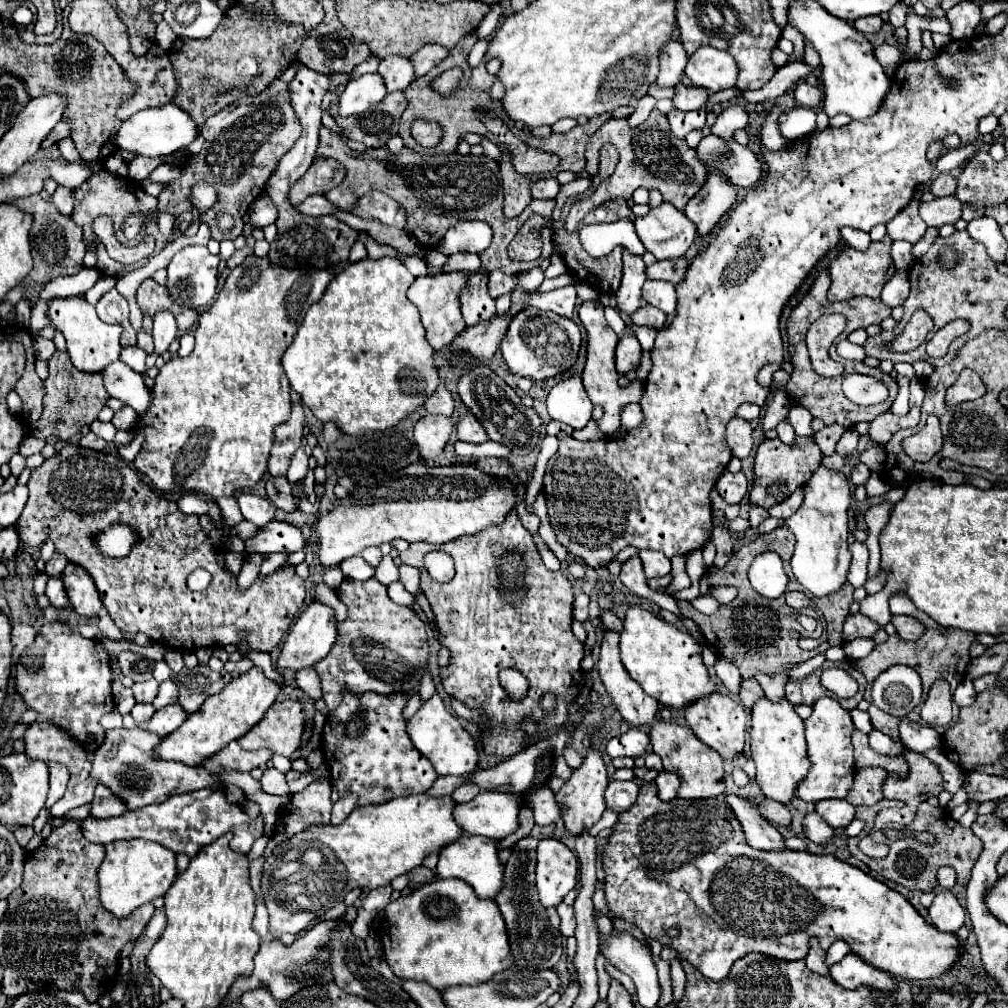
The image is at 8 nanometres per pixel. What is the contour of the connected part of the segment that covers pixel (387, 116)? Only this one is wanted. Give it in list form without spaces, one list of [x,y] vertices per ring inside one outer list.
[[[395,91],[387,95],[379,105],[375,105],[375,109],[351,115],[347,119],[339,119],[339,115],[335,115],[335,107],[337,97],[333,99],[331,115],[343,127],[347,139],[361,141],[367,147],[385,147],[387,141],[397,135],[401,115],[407,109],[407,99],[401,91]]]

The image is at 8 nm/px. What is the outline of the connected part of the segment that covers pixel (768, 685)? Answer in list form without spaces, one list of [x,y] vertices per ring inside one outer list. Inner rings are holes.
[[[789,665],[785,671],[781,671],[779,675],[775,675],[775,679],[767,679],[767,675],[759,675],[759,685],[763,687],[765,695],[769,701],[773,703],[779,703],[785,699],[785,683],[787,683],[787,675],[789,675],[789,669],[793,665]]]

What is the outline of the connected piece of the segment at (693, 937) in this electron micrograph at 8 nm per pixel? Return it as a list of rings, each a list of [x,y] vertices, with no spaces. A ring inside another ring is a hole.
[[[655,781],[643,783],[635,805],[619,813],[607,839],[603,869],[607,875],[605,899],[609,909],[615,917],[635,923],[645,937],[661,945],[671,945],[681,959],[695,965],[711,981],[725,979],[731,963],[751,951],[763,951],[765,955],[787,961],[805,959],[811,939],[817,939],[825,951],[833,941],[843,939],[855,955],[873,967],[911,981],[937,979],[963,957],[963,943],[957,935],[941,933],[935,925],[927,923],[903,895],[861,869],[833,855],[813,855],[791,849],[771,853],[747,847],[739,821],[721,797],[699,801],[677,797],[665,803],[657,797]],[[673,925],[679,925],[679,937],[671,941],[667,931]]]

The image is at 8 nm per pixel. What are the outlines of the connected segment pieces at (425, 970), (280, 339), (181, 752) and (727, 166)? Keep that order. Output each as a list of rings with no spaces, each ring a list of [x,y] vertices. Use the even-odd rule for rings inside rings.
[[[435,879],[433,883],[425,883],[413,893],[401,895],[397,901],[389,903],[383,915],[381,947],[387,965],[399,979],[425,981],[439,991],[453,985],[479,985],[495,973],[513,967],[507,929],[497,903],[491,899],[479,899],[473,887],[461,879]]]
[[[255,255],[245,257],[241,265],[231,269],[217,299],[199,317],[195,349],[189,357],[171,359],[159,369],[151,389],[153,401],[135,429],[141,431],[147,441],[133,465],[139,473],[145,473],[155,489],[165,493],[203,493],[217,501],[227,527],[235,527],[243,521],[233,493],[237,489],[253,487],[263,477],[273,443],[273,429],[287,421],[291,411],[291,387],[281,367],[281,357],[293,341],[309,305],[321,299],[335,273],[335,267],[275,267],[269,263],[269,257]]]
[[[253,667],[241,677],[227,683],[227,687],[219,695],[211,695],[211,699],[207,699],[197,713],[189,715],[187,721],[175,733],[167,735],[155,747],[155,755],[167,761],[185,763],[189,767],[201,765],[207,757],[215,755],[231,741],[243,737],[255,723],[259,723],[267,709],[275,703],[279,693],[281,693],[279,683],[267,679],[259,667]]]
[[[707,135],[699,143],[697,153],[703,163],[719,163],[723,175],[727,175],[737,187],[751,189],[763,177],[759,155],[735,141],[723,143],[723,139],[719,139],[717,135]]]

